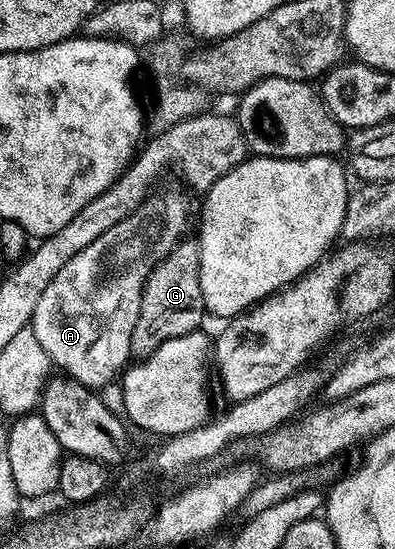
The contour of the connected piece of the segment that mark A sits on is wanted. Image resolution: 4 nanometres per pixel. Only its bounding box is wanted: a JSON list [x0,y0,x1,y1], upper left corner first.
[33,194,190,389]

